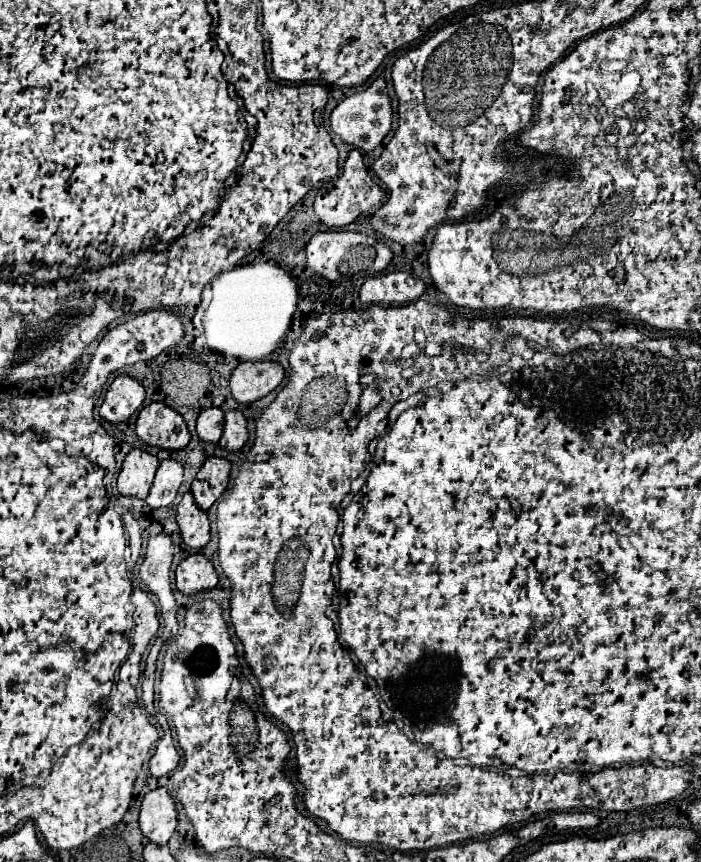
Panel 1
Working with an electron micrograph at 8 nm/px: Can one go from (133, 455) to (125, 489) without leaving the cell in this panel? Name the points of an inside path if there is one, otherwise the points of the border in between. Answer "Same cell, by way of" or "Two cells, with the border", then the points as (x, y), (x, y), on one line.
Same cell, by way of (129, 483)

